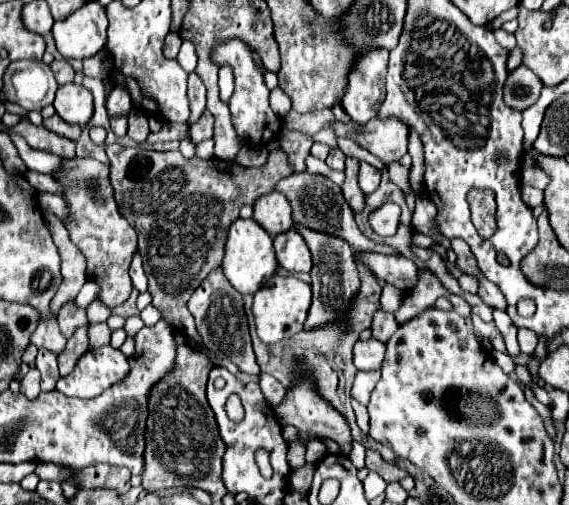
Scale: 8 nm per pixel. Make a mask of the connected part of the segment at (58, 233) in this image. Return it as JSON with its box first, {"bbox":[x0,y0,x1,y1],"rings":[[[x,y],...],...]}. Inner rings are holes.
{"bbox":[41,208,87,316],"rings":[[[41,208],[41,212],[43,212],[45,224],[49,226],[49,232],[53,236],[53,242],[59,248],[59,254],[61,254],[63,284],[59,286],[59,290],[57,290],[53,302],[51,302],[51,314],[55,316],[59,312],[59,308],[65,302],[73,300],[79,294],[81,286],[87,282],[87,276],[85,276],[85,256],[69,240],[69,234],[67,234],[67,228],[63,226],[63,222],[55,214],[45,210],[45,208]]]}

